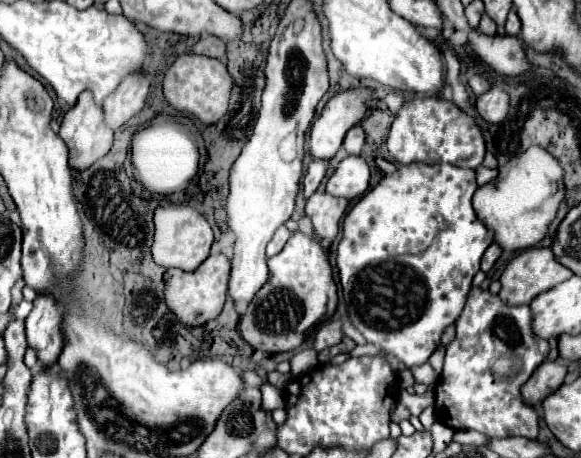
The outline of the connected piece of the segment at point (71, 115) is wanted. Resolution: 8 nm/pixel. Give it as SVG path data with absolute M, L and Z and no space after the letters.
M84 91L80 95L78 103L70 111L66 111L58 135L62 137L62 141L66 143L66 147L70 151L70 167L78 169L78 171L88 169L88 165L102 159L112 147L112 129L108 129L104 125L104 111L102 111L102 107L98 107L92 101L92 95L88 91Z

